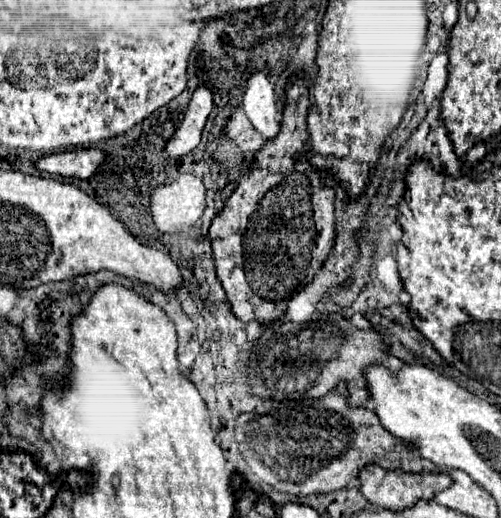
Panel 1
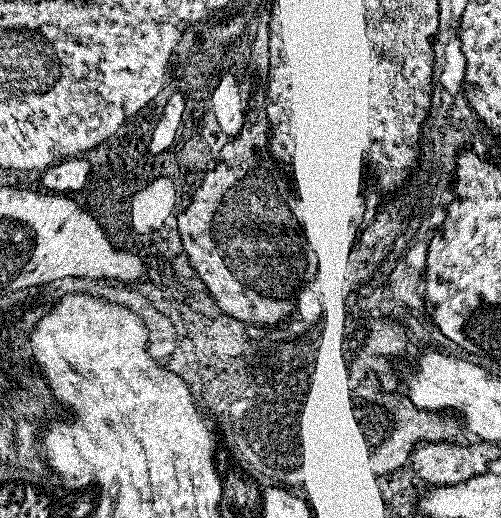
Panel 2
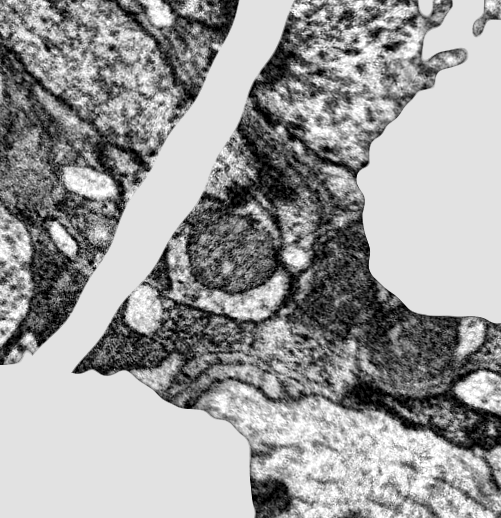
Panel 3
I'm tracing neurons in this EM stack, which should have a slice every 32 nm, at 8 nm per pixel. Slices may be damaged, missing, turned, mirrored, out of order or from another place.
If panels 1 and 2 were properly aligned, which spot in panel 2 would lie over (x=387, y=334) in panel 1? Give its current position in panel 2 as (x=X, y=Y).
(x=398, y=323)

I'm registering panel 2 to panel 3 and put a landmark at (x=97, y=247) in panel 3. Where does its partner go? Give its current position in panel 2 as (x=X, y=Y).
(x=180, y=160)

